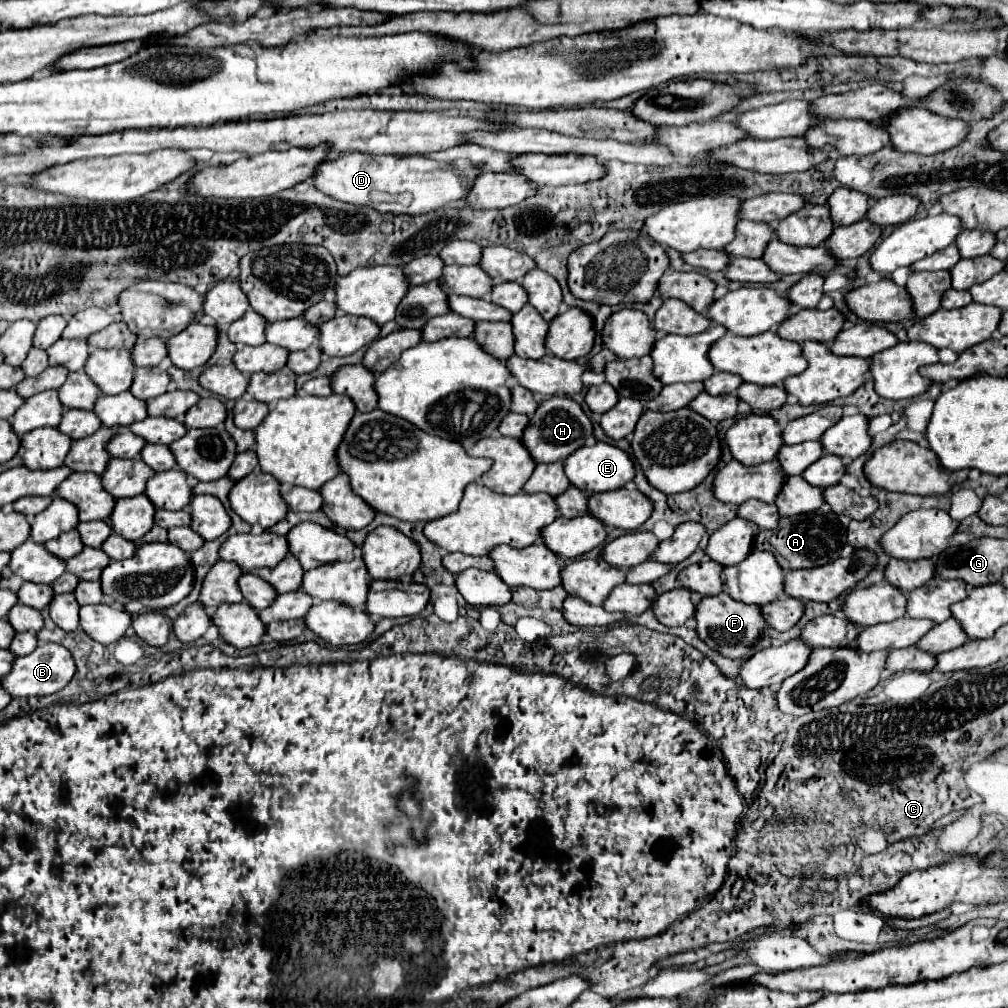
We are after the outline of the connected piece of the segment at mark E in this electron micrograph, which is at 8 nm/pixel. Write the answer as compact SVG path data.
M596 443L592 447L580 447L578 451L574 451L570 457L566 457L564 461L564 471L566 477L570 479L570 483L586 493L604 493L604 491L614 491L620 489L622 485L626 485L628 481L634 479L634 465L630 461L630 457L608 443Z

